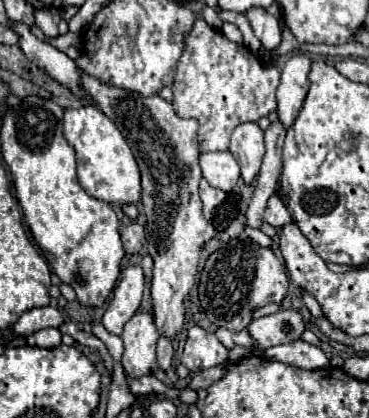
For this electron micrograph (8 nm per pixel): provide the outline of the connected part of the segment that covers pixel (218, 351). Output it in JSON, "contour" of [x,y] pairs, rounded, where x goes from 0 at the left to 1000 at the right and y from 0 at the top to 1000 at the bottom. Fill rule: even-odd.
{"contour":[[[518,780],[491,847],[491,871],[501,871],[518,890],[539,890],[604,861],[615,861],[615,833],[583,809],[583,799],[566,799],[539,780]]]}

